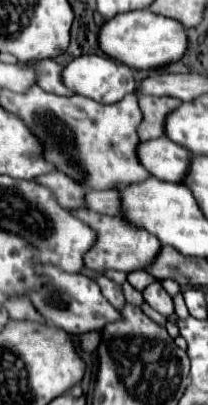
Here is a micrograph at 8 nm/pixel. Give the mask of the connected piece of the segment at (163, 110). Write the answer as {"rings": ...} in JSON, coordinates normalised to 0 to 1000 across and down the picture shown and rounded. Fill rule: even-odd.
{"rings":[[[673,237],[663,242],[683,272],[683,301],[663,311],[663,341],[683,351],[721,341],[760,341],[788,331],[788,296],[817,272],[837,272],[875,247],[827,237]]]}

